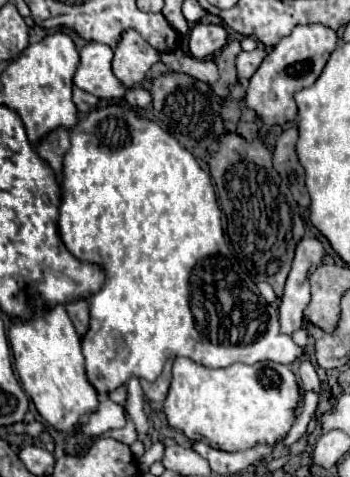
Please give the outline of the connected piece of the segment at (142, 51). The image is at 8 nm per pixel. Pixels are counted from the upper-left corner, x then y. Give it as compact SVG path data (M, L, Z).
M127 31L115 49L113 73L123 87L133 89L143 83L145 73L157 61L161 61L159 51L155 51L137 31Z

